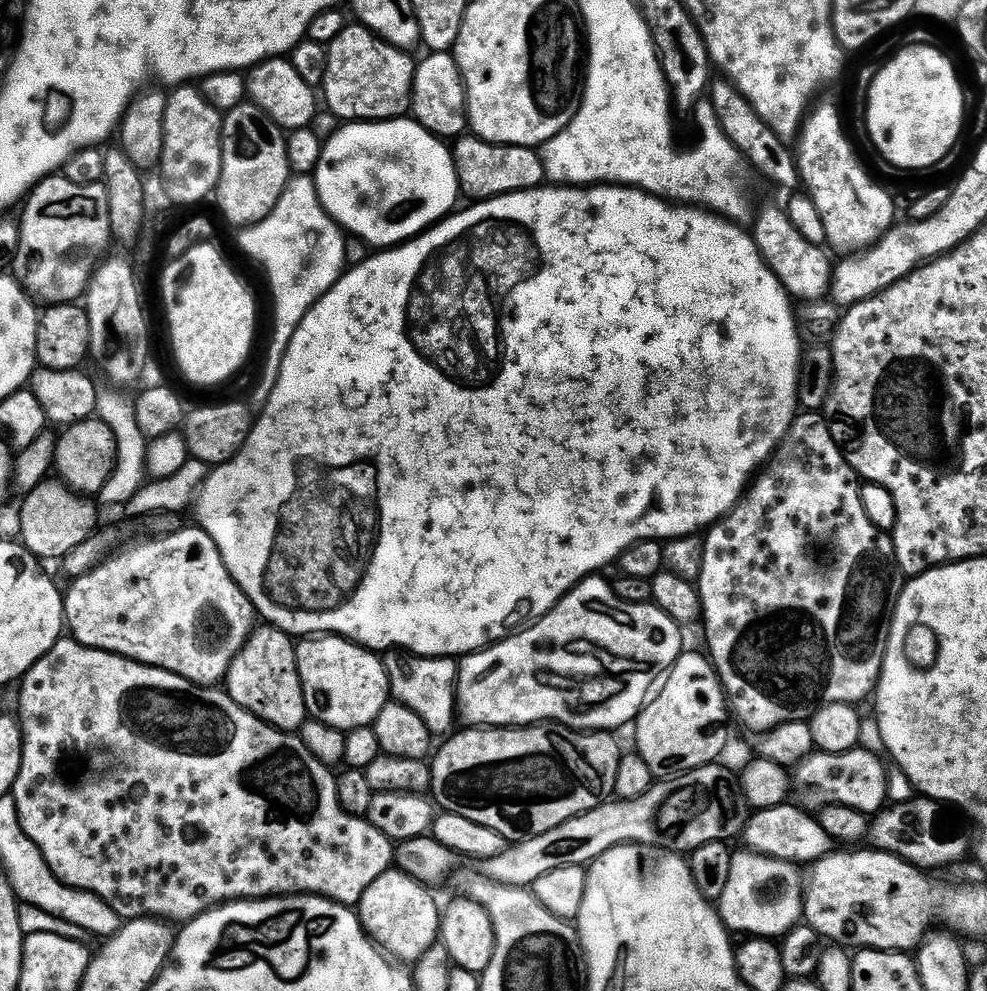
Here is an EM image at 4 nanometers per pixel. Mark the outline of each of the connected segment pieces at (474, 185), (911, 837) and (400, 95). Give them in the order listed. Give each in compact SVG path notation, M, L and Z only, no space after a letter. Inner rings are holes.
M465 134L455 141L455 146L451 149L452 161L456 165L456 177L460 180L460 191L465 197L473 196L473 201L491 200L494 196L505 196L511 192L524 192L527 188L539 188L545 183L546 177L544 174L544 165L539 153L533 148L519 148L516 144L490 144L487 140L481 140L475 134Z
M915 798L916 800L904 800L901 804L885 806L875 813L870 820L871 847L881 852L891 852L892 855L907 860L909 864L915 864L924 870L933 870L942 864L956 864L968 852L968 840L960 832L944 825L944 816L940 813L941 801L927 798Z
M359 22L349 23L336 37L326 45L328 50L328 57L326 58L326 78L322 85L322 100L328 103L328 108L336 116L341 116L341 121L344 122L379 122L381 120L395 120L403 117L405 113L411 109L412 106L412 83L416 77L417 61L411 60L409 53L402 48L396 48L393 44L388 44L384 40L381 40L379 36L376 36L368 28L365 28L363 24Z

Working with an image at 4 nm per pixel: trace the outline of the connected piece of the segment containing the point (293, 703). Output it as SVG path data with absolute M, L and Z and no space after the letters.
M271 626L263 627L253 631L240 653L232 659L226 677L226 691L238 706L266 721L270 727L296 734L309 719L296 665L296 644L289 633Z

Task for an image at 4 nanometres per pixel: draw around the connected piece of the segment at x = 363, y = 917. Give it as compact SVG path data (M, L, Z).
M389 870L369 885L358 903L360 923L389 957L419 962L437 943L441 911L425 885L407 872Z

